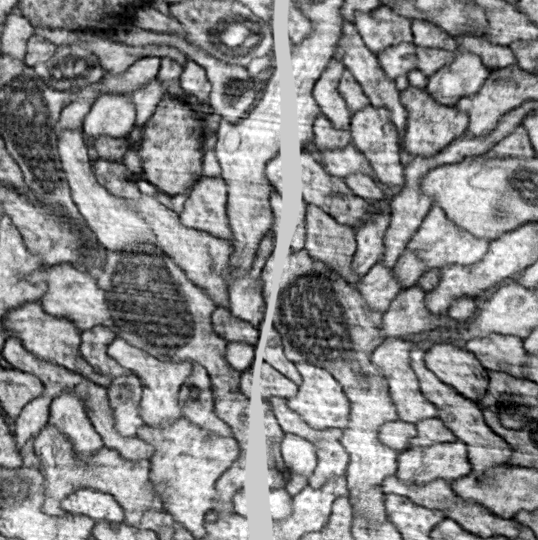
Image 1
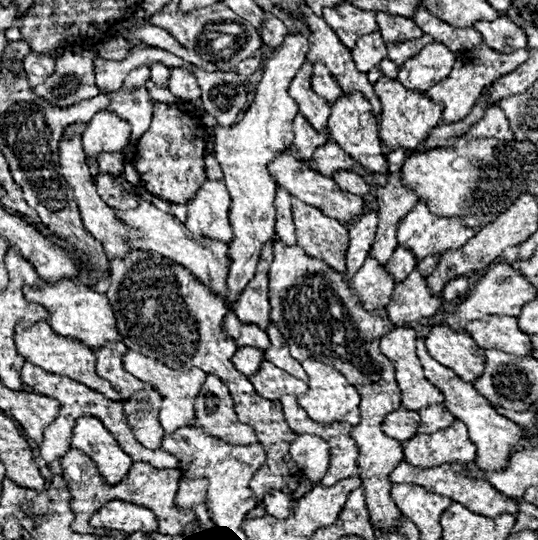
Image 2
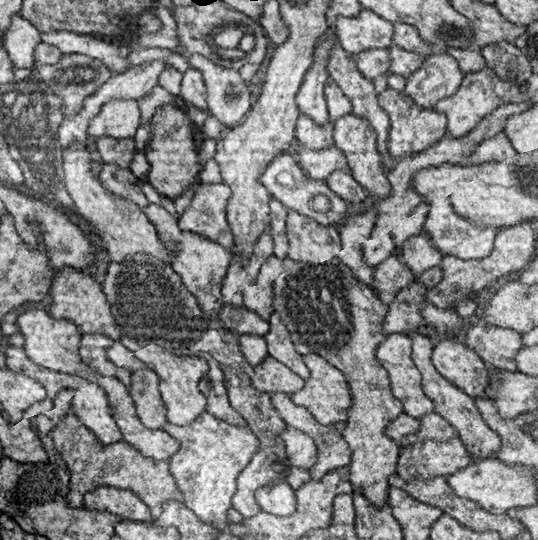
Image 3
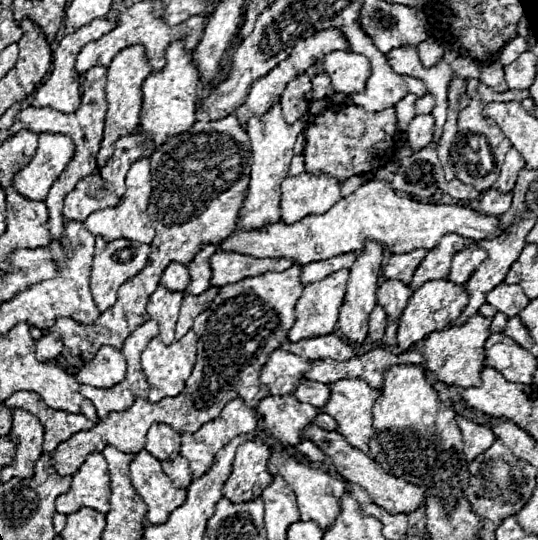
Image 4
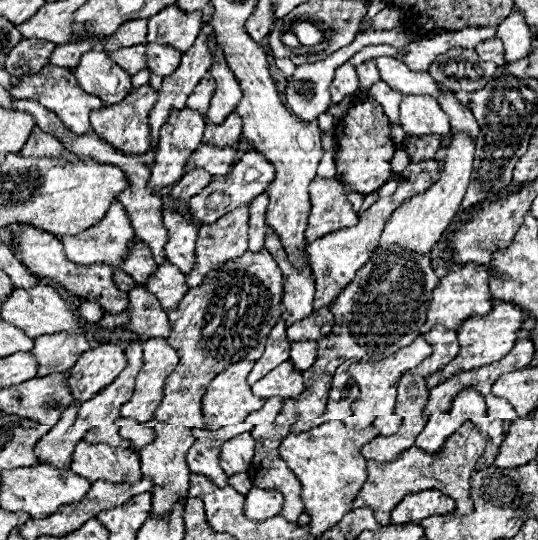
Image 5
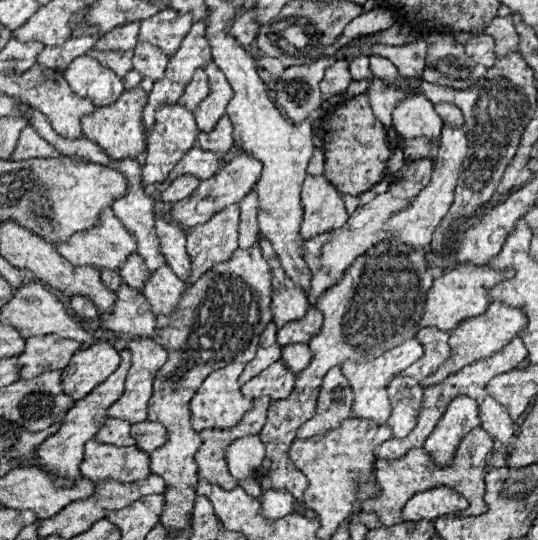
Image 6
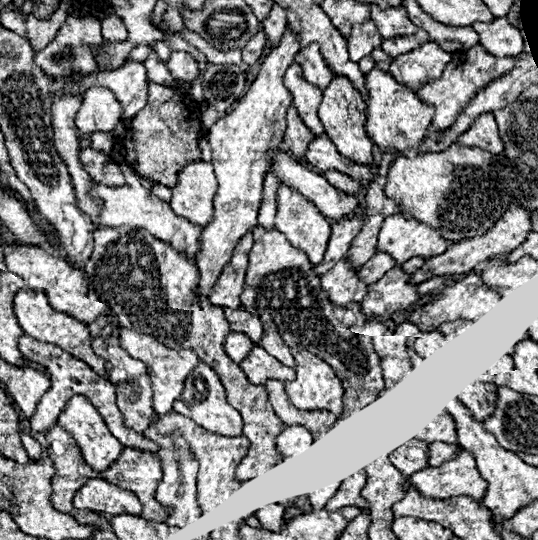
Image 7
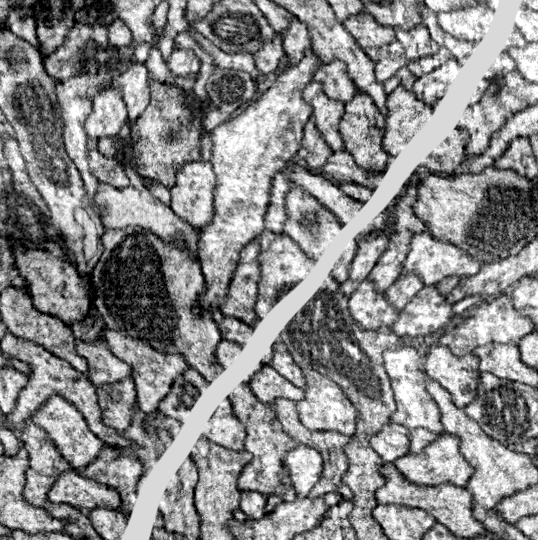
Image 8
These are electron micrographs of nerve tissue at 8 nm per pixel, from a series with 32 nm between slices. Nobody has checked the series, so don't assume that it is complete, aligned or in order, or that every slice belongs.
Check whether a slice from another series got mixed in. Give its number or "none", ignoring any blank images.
none

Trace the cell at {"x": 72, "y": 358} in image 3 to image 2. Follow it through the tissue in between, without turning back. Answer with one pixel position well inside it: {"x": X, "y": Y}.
{"x": 63, "y": 356}

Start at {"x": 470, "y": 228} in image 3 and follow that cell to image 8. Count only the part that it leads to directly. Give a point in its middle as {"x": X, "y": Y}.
{"x": 433, "y": 259}

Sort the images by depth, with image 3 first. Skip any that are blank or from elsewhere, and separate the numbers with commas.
3, 5, 1, 6, 2, 4, 7, 8

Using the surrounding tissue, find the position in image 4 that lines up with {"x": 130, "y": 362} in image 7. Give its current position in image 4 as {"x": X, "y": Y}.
{"x": 121, "y": 180}

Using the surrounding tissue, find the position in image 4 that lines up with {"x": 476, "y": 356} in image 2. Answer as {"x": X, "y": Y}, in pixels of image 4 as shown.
{"x": 250, "y": 493}

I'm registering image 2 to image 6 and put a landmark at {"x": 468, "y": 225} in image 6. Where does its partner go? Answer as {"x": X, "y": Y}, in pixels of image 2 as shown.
{"x": 66, "y": 244}

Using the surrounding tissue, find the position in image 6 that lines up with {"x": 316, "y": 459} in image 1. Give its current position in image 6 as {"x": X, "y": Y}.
{"x": 227, "y": 459}

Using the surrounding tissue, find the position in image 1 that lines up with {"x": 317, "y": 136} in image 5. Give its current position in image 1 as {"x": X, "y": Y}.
{"x": 220, "y": 136}

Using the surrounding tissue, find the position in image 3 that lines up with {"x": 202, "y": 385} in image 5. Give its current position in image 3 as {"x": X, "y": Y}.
{"x": 353, "y": 380}

